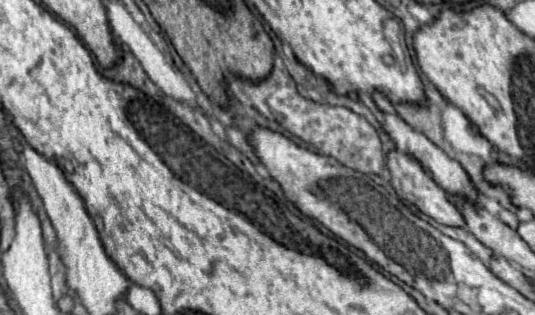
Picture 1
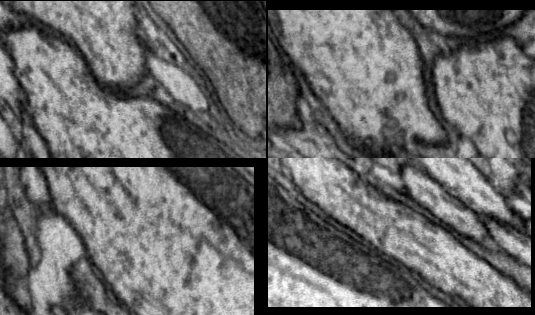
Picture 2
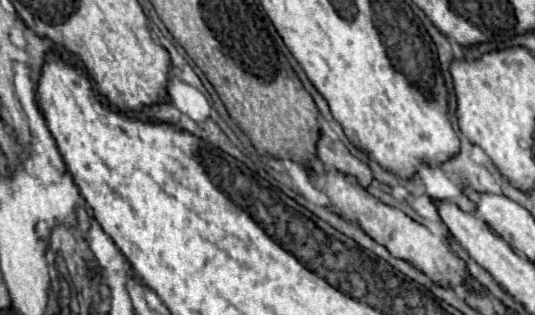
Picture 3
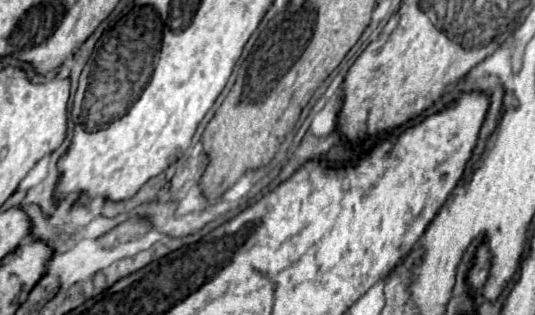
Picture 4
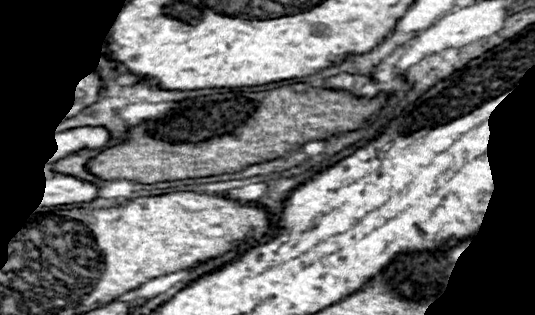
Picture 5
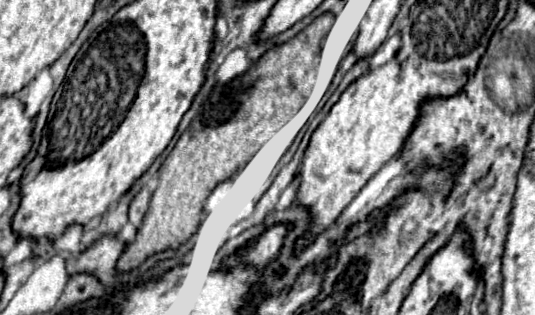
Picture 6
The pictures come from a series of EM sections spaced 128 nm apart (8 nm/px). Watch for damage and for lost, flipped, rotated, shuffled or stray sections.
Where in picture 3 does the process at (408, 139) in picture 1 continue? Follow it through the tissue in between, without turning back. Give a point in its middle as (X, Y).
(513, 222)

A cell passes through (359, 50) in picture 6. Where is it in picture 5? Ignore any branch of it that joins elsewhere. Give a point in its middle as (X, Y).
(62, 189)

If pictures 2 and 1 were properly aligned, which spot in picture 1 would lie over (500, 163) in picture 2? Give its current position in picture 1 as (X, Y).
(508, 175)

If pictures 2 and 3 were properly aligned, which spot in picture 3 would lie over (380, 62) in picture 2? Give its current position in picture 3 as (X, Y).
(378, 49)

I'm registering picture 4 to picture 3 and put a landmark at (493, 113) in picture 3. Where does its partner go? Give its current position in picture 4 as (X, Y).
(45, 109)

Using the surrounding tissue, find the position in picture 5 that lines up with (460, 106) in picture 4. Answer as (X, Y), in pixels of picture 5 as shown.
(140, 308)

